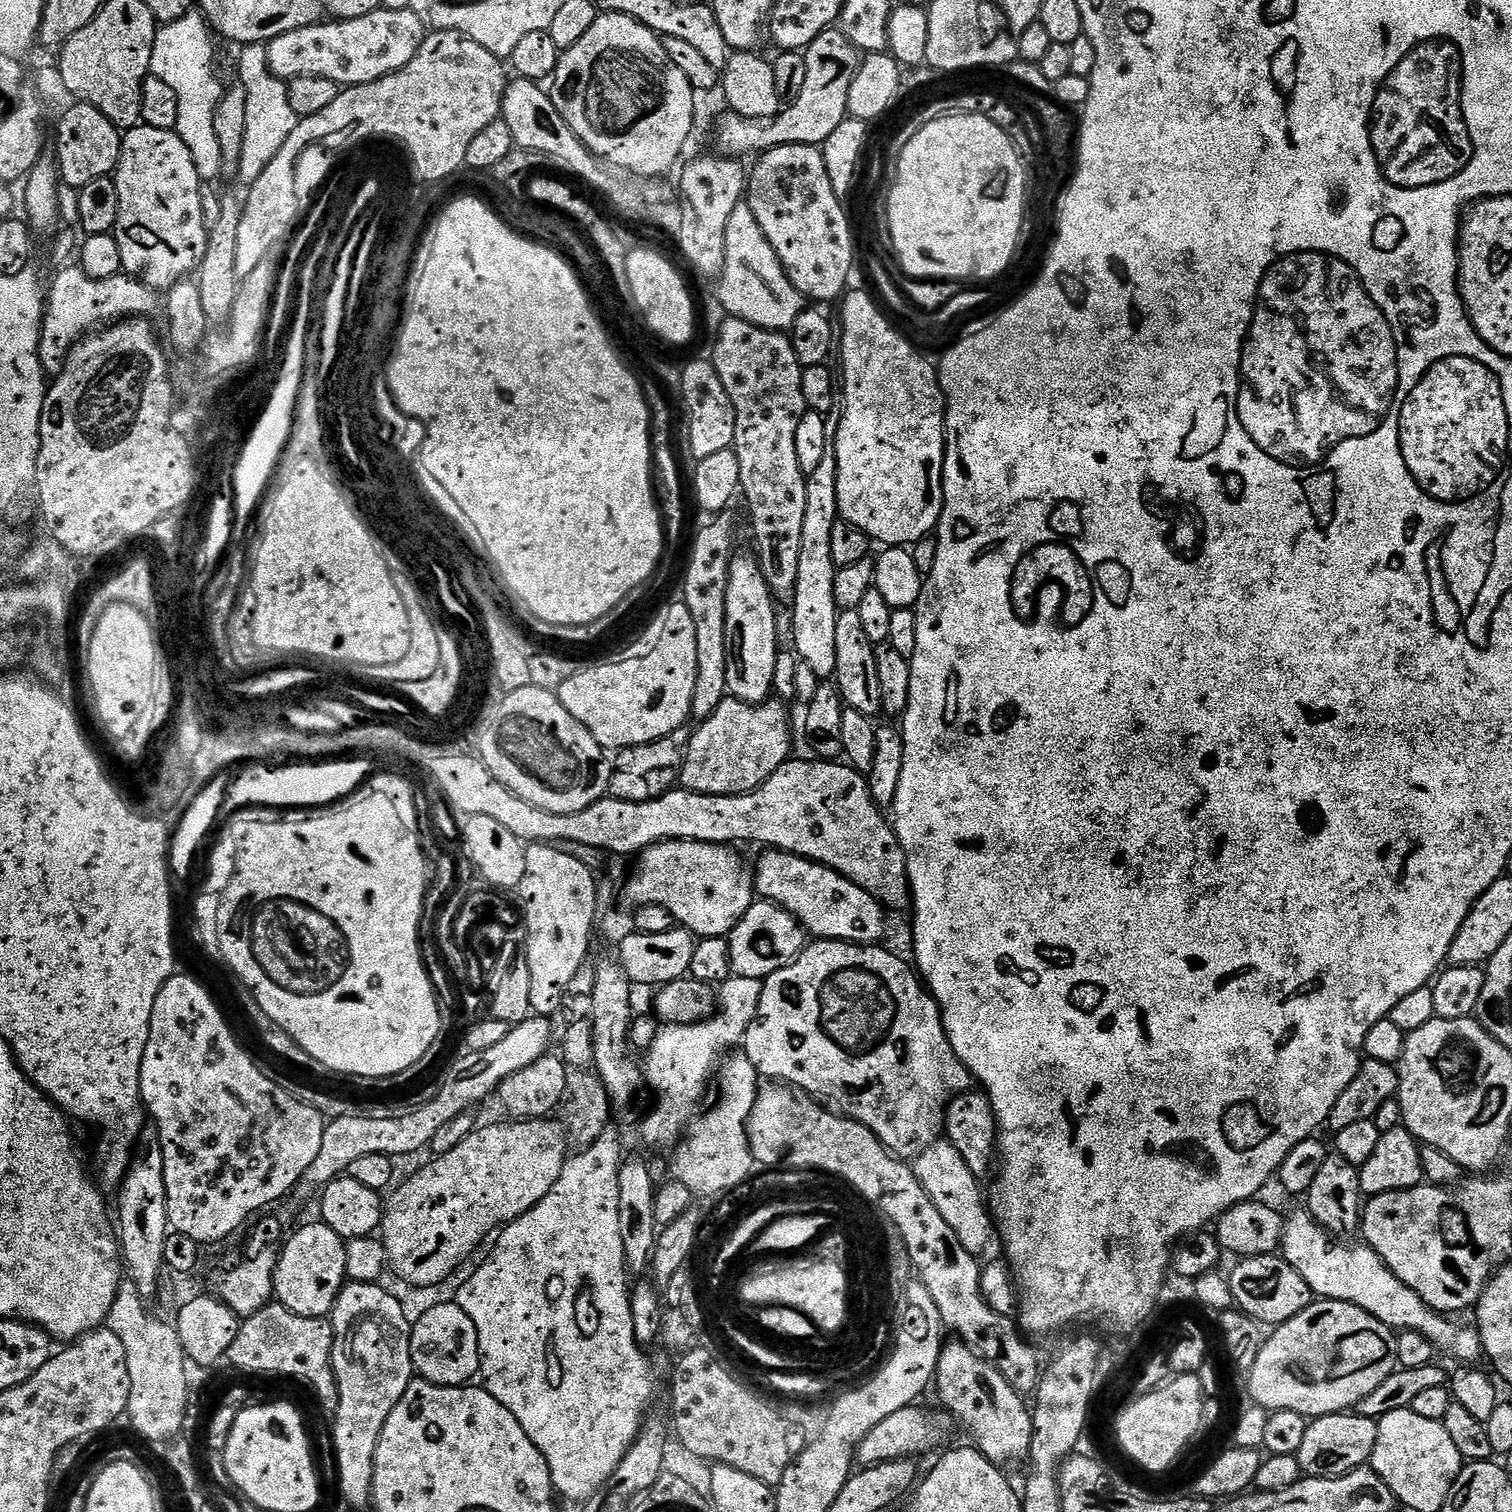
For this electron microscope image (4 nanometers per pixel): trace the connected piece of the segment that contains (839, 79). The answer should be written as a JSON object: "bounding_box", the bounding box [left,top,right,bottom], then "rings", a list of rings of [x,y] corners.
{"bounding_box":[715,30,862,158],"rings":[[[840,30],[828,32],[821,31],[814,42],[803,51],[806,58],[806,83],[802,86],[802,94],[798,94],[798,102],[787,105],[773,120],[750,120],[742,118],[738,113],[731,110],[725,111],[725,116],[716,124],[716,148],[715,151],[721,156],[745,158],[751,152],[763,154],[772,148],[783,144],[814,144],[823,145],[830,134],[834,134],[838,122],[842,122],[848,116],[848,99],[850,98],[850,86],[860,69],[862,52],[852,44],[850,38],[844,36]]]}

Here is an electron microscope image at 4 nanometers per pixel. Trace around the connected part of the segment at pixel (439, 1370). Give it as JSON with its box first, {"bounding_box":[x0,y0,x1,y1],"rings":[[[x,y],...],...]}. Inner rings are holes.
{"bounding_box":[410,1304,480,1388],"rings":[[[438,1304],[432,1310],[426,1311],[418,1322],[412,1325],[410,1338],[410,1354],[415,1375],[422,1380],[429,1380],[432,1384],[458,1388],[477,1379],[480,1371],[480,1351],[478,1350],[478,1330],[474,1330],[474,1322],[470,1322],[470,1314],[462,1310],[459,1304]]]}

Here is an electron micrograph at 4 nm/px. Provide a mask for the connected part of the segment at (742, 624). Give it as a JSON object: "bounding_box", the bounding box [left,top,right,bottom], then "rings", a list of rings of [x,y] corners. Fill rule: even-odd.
{"bounding_box":[726,554,776,704],"rings":[[[737,554],[732,560],[728,585],[726,586],[726,682],[728,696],[733,700],[741,700],[747,704],[763,704],[773,695],[772,683],[776,680],[776,609],[770,586],[760,569],[760,561],[755,555]]]}

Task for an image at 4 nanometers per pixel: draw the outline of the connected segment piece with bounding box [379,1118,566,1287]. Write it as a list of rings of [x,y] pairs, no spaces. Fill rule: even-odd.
[[[541,1118],[477,1127],[469,1136],[462,1138],[454,1150],[432,1158],[405,1184],[397,1183],[391,1193],[393,1196],[389,1200],[387,1197],[384,1204],[384,1219],[379,1227],[386,1246],[389,1269],[395,1271],[398,1278],[416,1287],[434,1287],[470,1257],[490,1230],[503,1229],[504,1225],[511,1224],[535,1204],[542,1202],[542,1198],[552,1192],[554,1182],[558,1182],[566,1159],[565,1133],[557,1123],[549,1122],[549,1119]]]

